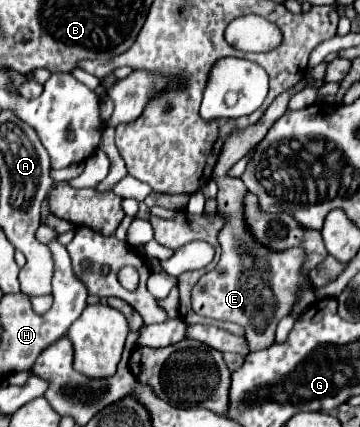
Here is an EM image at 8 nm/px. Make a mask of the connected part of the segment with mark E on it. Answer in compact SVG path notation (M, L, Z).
M321 62L319 65L308 69L306 75L301 79L295 87L291 87L289 91L281 93L263 113L263 117L255 123L255 127L249 127L245 131L233 131L233 135L229 135L229 139L225 141L225 147L219 155L217 167L213 171L213 179L219 185L219 193L217 193L217 203L219 203L219 211L227 215L227 223L219 233L219 243L221 243L221 261L219 265L209 271L207 275L203 275L199 279L199 283L195 285L193 293L191 293L191 307L197 315L201 317L209 317L209 319L217 319L217 321L233 321L241 327L245 327L245 339L249 341L249 349L251 351L261 351L265 347L271 347L275 343L275 329L277 323L289 315L295 299L297 299L297 289L301 283L309 283L307 275L301 275L301 265L305 259L303 249L295 247L295 249L287 249L287 251L271 251L263 245L259 245L253 235L247 231L243 215L241 215L241 199L247 193L245 185L241 179L231 179L227 177L227 171L231 169L231 165L235 165L243 155L247 155L247 151L259 143L267 131L271 129L271 125L287 111L287 103L291 99L293 93L301 91L306 86L306 76L311 76L317 81L323 82L327 63Z

